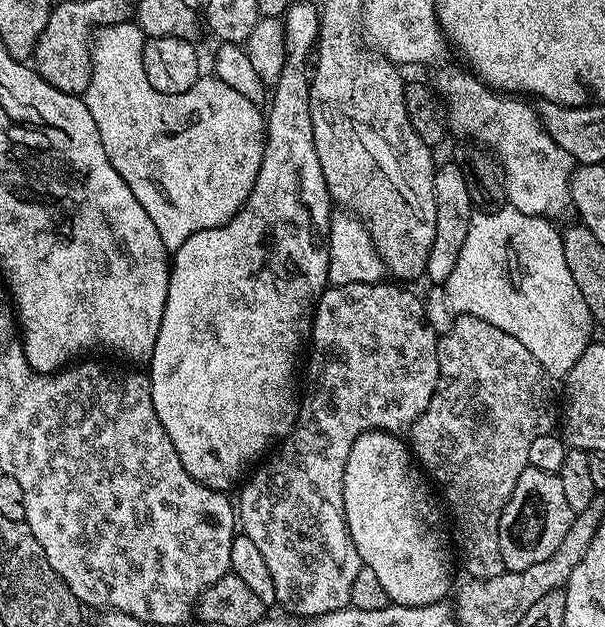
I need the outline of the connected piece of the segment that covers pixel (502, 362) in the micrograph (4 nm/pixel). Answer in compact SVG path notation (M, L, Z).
M457 314L455 318L456 324L453 325L452 332L449 335L441 334L439 336L438 369L440 370L440 376L438 377L438 385L434 397L430 397L430 405L426 405L424 412L411 425L410 451L415 462L431 476L435 486L442 492L443 502L446 504L450 515L450 510L452 510L454 543L458 548L459 558L460 555L464 558L464 567L469 571L467 574L473 579L489 579L490 577L503 575L505 572L502 549L500 548L500 518L510 501L510 493L514 493L514 485L518 485L518 477L522 477L522 473L529 468L530 445L533 443L534 437L549 434L555 428L552 426L556 423L556 415L558 423L558 403L557 400L556 403L552 400L552 387L548 384L551 383L550 376L544 372L542 365L534 357L534 353L530 353L530 349L526 349L526 345L522 345L522 341L518 341L518 337L510 337L510 333L506 333L504 328L490 325L488 319L479 319L473 315L462 314Z

